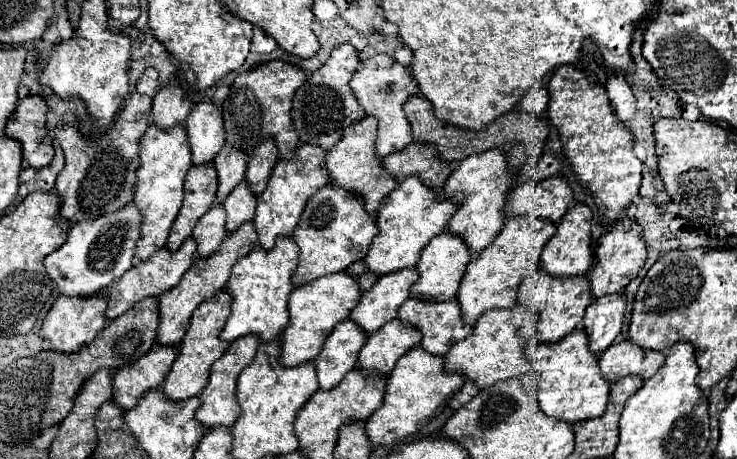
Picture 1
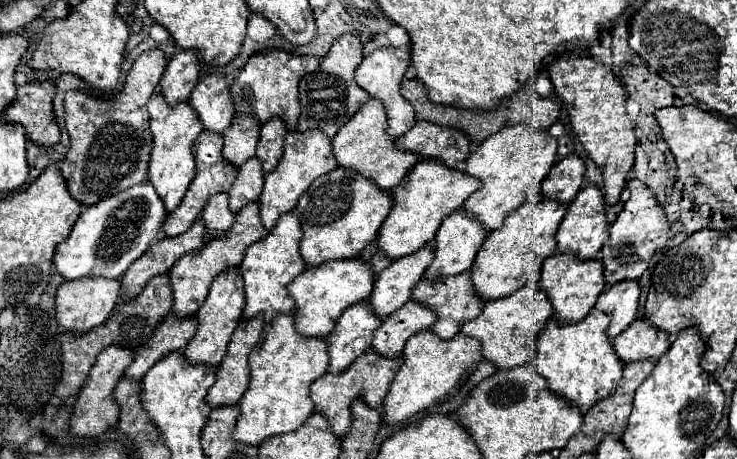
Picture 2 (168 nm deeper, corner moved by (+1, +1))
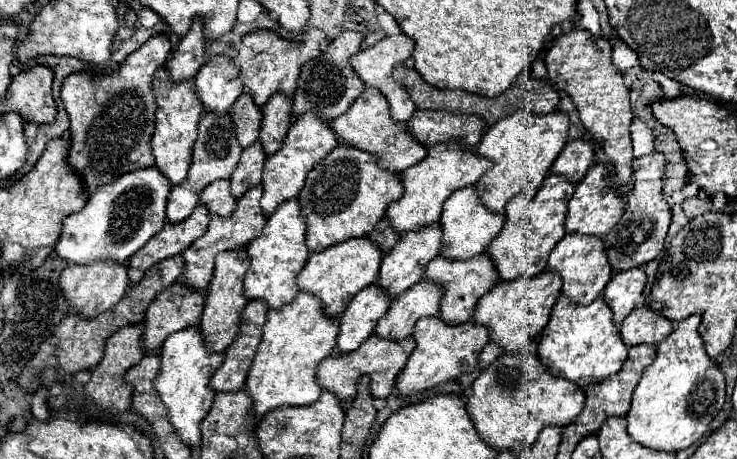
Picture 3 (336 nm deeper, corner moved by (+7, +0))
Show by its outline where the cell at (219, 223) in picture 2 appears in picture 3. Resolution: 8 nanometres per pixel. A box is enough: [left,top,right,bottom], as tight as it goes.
[200,180,236,216]

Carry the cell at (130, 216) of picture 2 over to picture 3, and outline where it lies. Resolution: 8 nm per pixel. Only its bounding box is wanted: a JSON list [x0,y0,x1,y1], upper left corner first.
[54,166,170,264]

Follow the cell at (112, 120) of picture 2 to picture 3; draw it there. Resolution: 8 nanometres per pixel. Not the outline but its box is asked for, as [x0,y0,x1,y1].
[62,34,170,192]

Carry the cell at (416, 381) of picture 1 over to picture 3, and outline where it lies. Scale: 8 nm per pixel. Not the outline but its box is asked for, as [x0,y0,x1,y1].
[396,318,490,396]

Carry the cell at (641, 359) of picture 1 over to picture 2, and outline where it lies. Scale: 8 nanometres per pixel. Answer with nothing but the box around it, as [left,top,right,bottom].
[612,319,670,363]

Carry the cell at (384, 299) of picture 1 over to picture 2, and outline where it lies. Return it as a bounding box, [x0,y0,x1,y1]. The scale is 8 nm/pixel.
[368,247,432,319]

